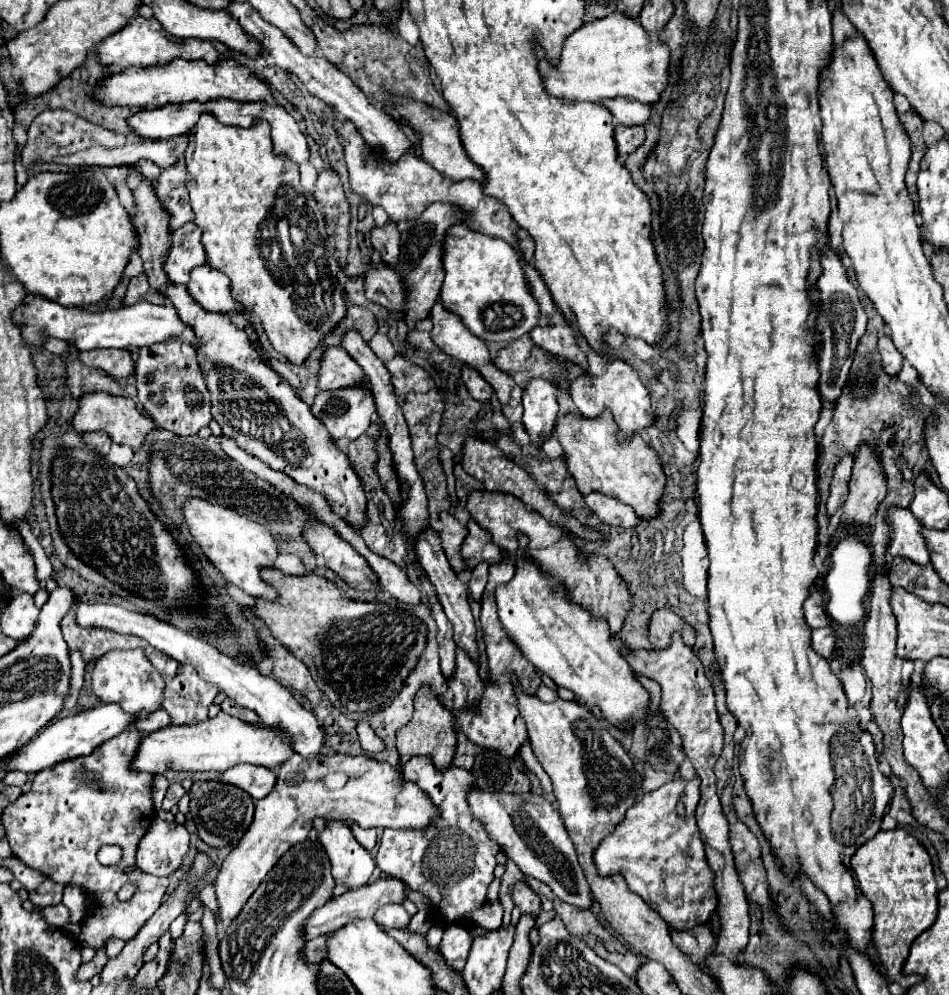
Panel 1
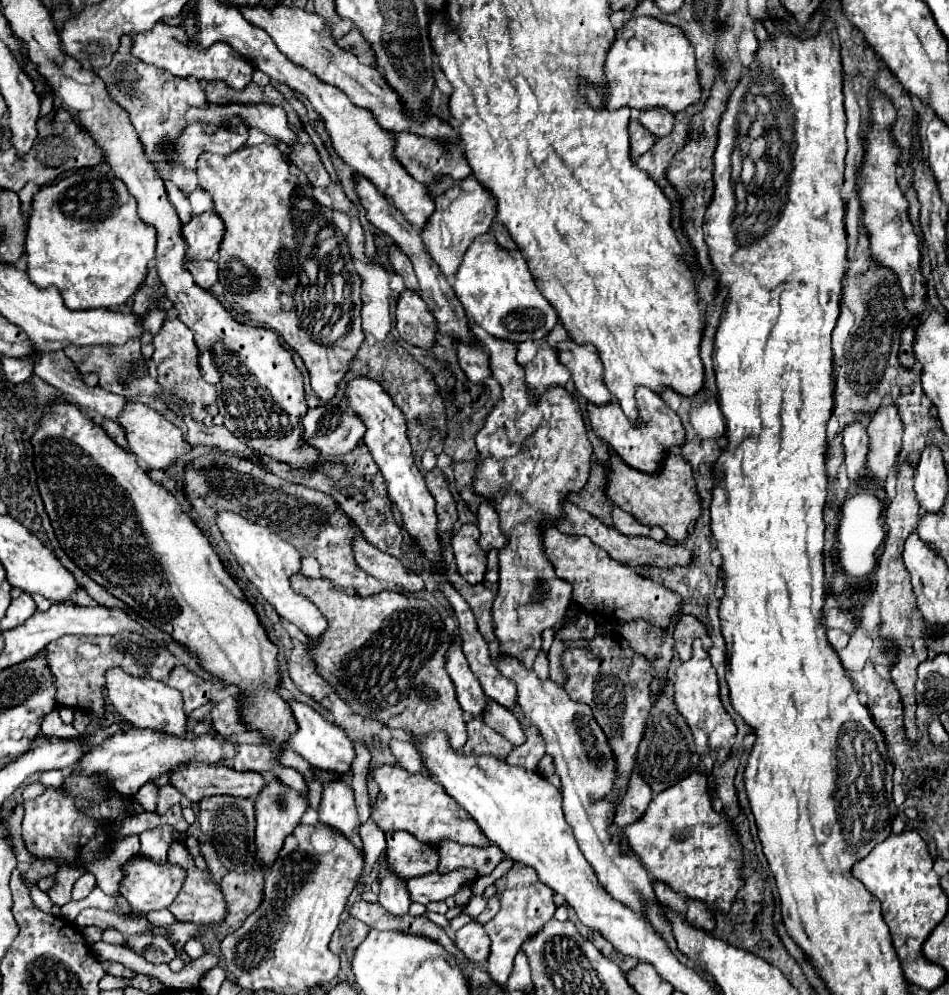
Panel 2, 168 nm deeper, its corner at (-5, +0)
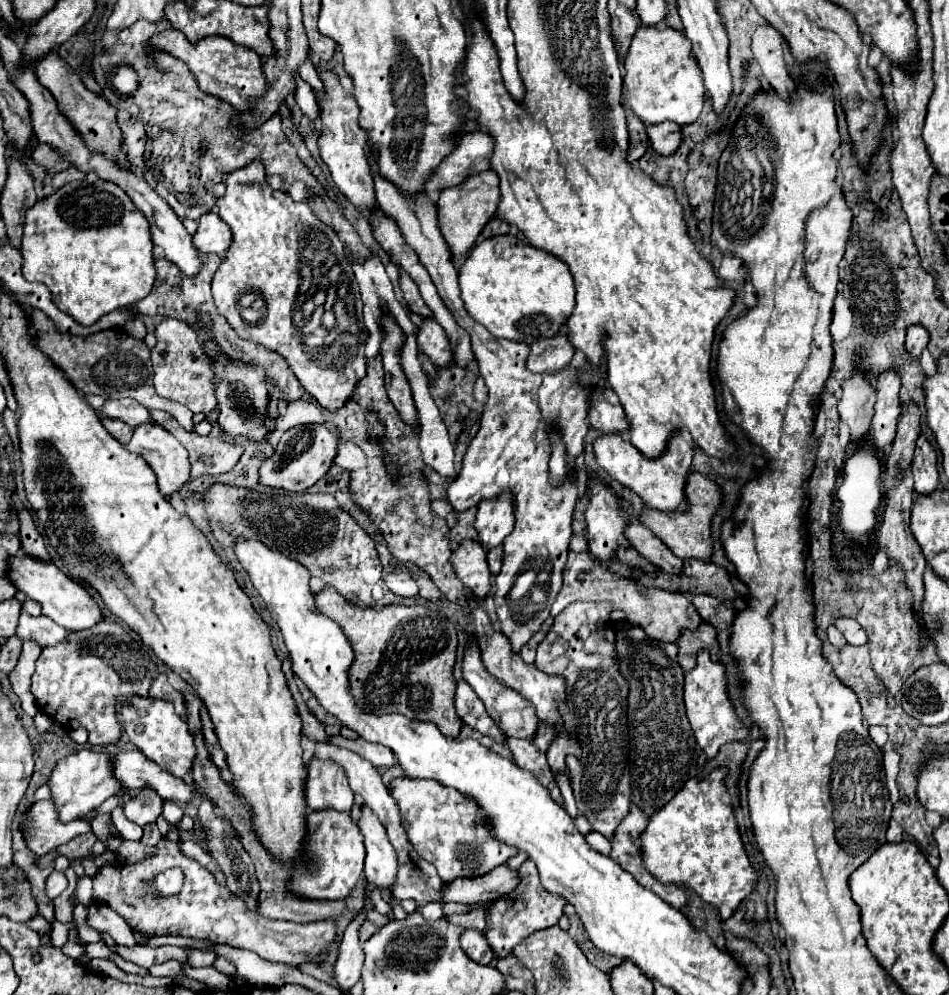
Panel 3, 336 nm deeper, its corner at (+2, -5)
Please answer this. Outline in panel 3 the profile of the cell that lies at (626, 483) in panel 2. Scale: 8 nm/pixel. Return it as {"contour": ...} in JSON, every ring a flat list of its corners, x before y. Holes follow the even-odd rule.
{"contour":[[690,471,690,475,686,477,686,487,684,487,684,497,688,507,684,511,658,511,658,509,650,509,644,507,640,513,640,523,644,527,648,527,658,539,662,539,666,543,666,547,670,547,670,551,680,557,680,559,702,559,708,561,710,553,712,553,712,541,710,541,710,521,714,511,720,507,720,489,704,475]]}

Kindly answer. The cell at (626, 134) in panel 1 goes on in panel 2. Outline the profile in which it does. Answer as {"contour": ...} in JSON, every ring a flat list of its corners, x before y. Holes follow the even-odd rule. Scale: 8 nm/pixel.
{"contour":[[635,118,629,124,629,134,631,134,631,158,633,160,637,160,641,154,645,154,655,144,655,136,649,134,649,130,645,130,641,122]]}

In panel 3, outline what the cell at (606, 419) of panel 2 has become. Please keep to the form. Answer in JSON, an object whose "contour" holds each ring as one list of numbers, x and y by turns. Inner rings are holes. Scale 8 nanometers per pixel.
{"contour":[[602,433,594,441,594,453,596,453,598,465,614,481,632,489,652,509,660,509,660,511,686,509,684,483,686,483,686,475,688,475,690,463,692,463,692,447,684,441,684,437,680,433,674,433,668,439,668,445,666,445,664,453,654,457,654,459,642,455,632,443,624,441,622,435,606,435,606,433]]}

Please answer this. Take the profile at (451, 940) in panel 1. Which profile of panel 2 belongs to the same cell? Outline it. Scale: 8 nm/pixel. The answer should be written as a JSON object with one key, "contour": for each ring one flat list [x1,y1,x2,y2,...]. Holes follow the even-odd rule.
{"contour":[[469,922,455,934,455,946,477,966,485,966,489,958,489,936,479,922]]}

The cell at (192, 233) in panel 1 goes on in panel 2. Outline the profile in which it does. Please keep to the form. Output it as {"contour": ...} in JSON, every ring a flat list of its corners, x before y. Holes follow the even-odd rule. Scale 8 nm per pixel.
{"contour":[[213,212,197,214,189,224,183,226,183,236,187,242,187,258,193,260,209,260,221,244,225,224,223,220]]}

